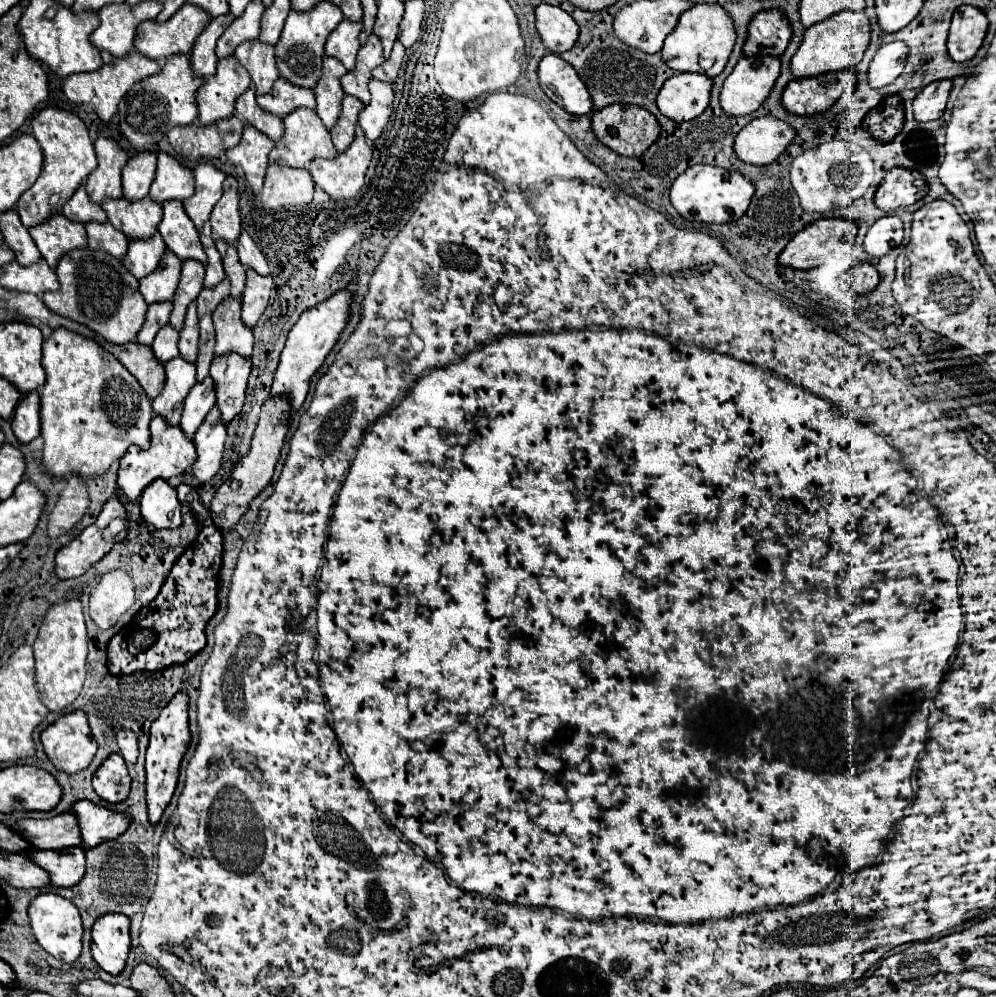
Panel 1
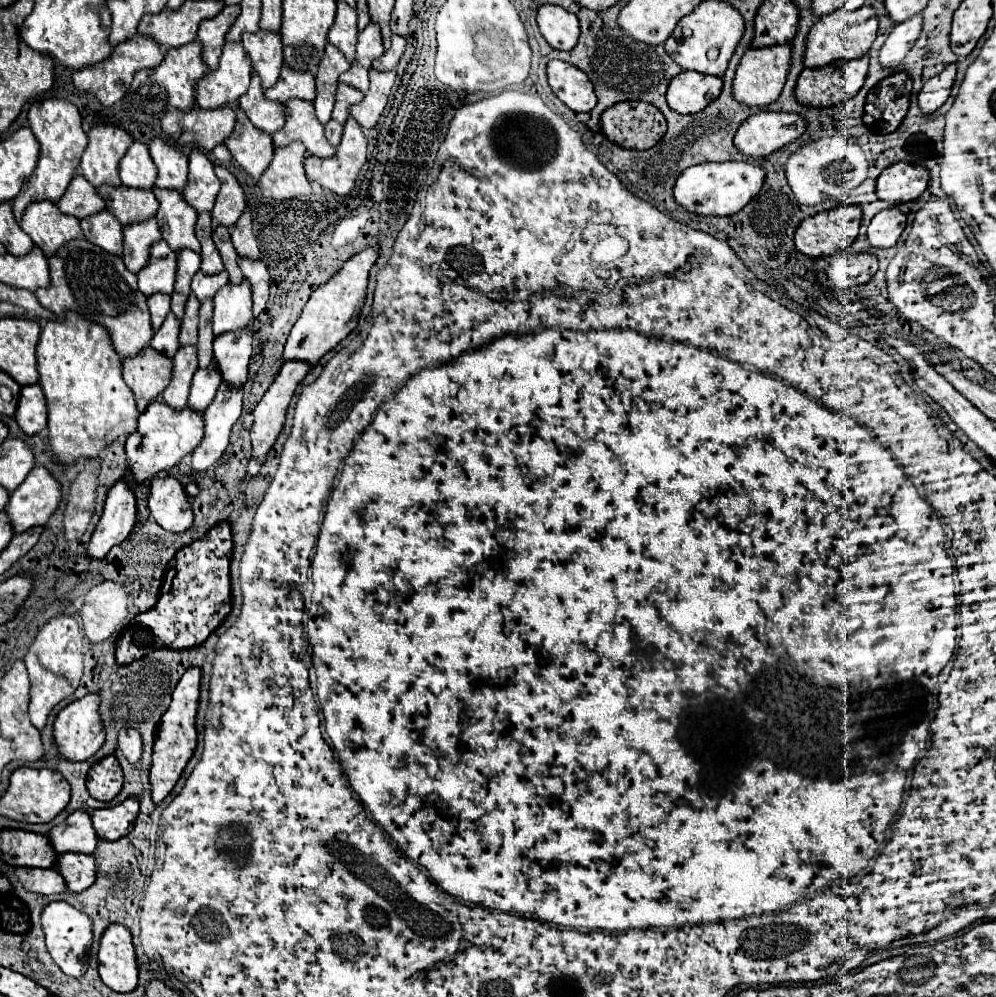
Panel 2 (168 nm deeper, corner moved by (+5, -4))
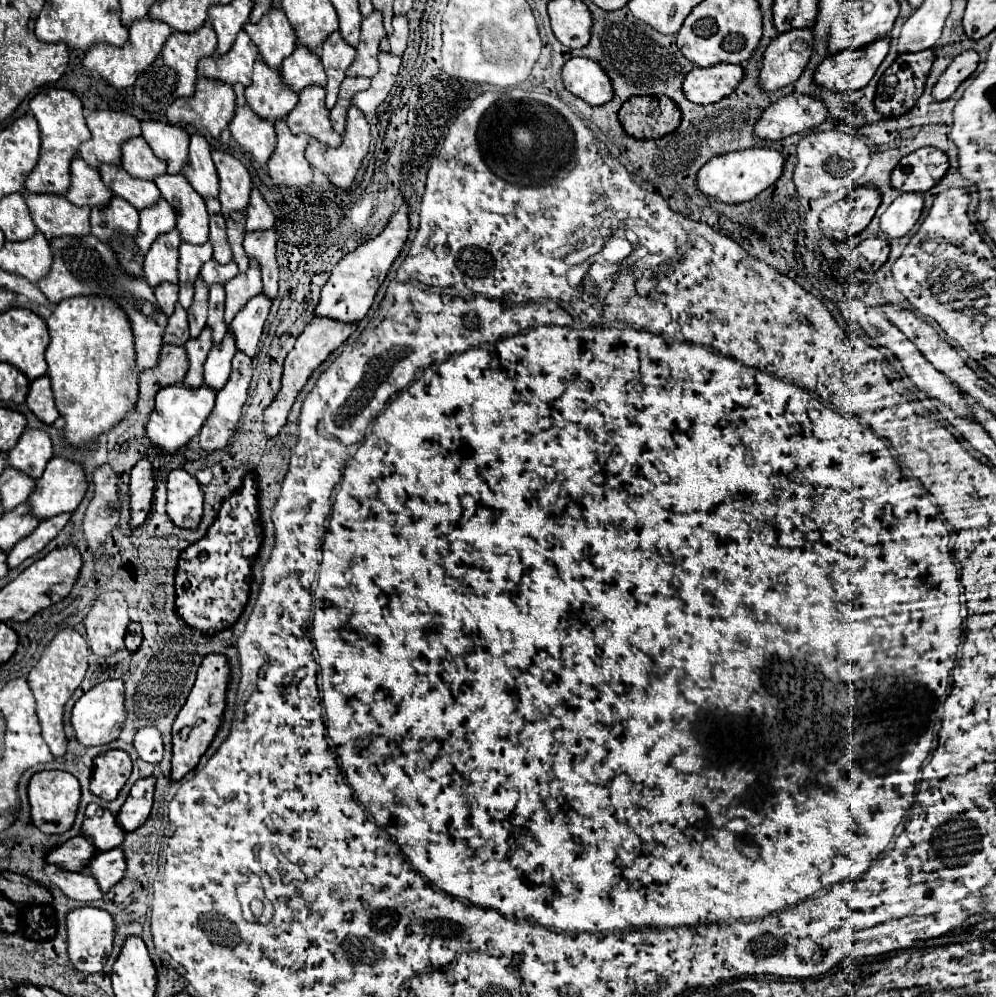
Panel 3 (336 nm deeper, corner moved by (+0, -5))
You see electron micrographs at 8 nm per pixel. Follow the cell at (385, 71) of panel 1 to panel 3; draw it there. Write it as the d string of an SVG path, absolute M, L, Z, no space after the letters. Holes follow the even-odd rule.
M394 17L392 27L394 27L394 33L388 35L388 37L380 43L380 49L402 57L402 53L404 53L404 49L406 49L406 41L408 41L408 19L406 19L406 17Z

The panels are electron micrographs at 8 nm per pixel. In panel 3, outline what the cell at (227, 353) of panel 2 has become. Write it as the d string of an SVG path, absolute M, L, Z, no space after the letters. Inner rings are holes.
M256 295L230 323L230 333L234 335L240 353L246 353L248 357L256 355L258 339L262 335L264 321L268 317L268 309L270 309L270 299L266 299L264 295Z

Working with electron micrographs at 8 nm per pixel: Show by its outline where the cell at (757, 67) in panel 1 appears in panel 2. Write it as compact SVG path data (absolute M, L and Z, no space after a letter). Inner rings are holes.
M777 44L767 48L751 48L741 58L733 80L733 94L747 106L767 106L779 98L791 66L791 44Z

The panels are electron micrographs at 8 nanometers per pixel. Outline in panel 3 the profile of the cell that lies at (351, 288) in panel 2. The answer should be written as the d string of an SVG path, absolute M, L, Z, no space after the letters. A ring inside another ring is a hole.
M402 205L400 211L390 217L386 229L378 237L366 241L364 245L356 247L352 253L348 253L344 259L338 261L338 265L332 269L330 279L322 287L322 297L314 309L314 317L326 317L342 323L360 323L366 317L392 261L402 251L406 237L408 237L408 207Z

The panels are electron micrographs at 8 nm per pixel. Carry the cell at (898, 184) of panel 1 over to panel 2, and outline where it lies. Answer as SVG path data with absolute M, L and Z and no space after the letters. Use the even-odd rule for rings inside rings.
M909 162L887 166L877 180L877 196L883 202L909 202L919 198L929 182L929 170Z

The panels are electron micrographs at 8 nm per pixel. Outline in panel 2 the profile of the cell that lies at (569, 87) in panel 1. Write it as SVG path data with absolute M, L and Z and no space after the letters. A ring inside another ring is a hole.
M551 60L547 66L547 74L553 92L571 110L589 112L597 104L591 80L577 66L561 60Z

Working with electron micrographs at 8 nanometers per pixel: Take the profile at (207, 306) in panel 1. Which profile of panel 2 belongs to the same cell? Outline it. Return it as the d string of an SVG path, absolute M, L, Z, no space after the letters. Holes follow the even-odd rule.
M199 270L199 272L193 276L191 290L193 290L193 294L195 294L199 300L203 300L203 298L213 298L213 296L217 294L217 290L221 290L227 282L229 282L227 270L215 274L215 276L209 276L209 274L205 274L203 270Z

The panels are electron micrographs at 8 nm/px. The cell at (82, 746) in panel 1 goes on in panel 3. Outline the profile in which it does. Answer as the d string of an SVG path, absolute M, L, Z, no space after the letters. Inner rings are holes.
M108 679L86 691L76 701L70 721L78 743L84 747L108 745L112 739L118 739L124 725L124 683L120 679Z

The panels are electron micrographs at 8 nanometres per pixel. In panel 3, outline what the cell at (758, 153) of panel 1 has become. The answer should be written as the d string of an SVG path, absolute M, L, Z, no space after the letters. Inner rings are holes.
M792 93L778 99L762 113L758 125L754 125L754 137L766 141L780 141L794 133L818 127L826 117L828 111L824 103L808 95Z

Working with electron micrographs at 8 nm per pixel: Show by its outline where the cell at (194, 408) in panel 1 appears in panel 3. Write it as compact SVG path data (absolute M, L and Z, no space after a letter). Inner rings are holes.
M228 333L218 347L212 347L204 363L204 387L220 391L230 377L230 361L236 355L234 337Z

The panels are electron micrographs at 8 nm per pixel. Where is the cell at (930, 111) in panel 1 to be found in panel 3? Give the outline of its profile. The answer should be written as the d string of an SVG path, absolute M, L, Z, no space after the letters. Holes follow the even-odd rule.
M974 49L962 51L962 53L950 63L950 67L940 75L938 83L936 83L934 89L932 89L932 97L934 97L936 101L946 101L946 99L958 89L958 85L976 71L978 61L980 61L980 59L978 59L978 53L976 53Z

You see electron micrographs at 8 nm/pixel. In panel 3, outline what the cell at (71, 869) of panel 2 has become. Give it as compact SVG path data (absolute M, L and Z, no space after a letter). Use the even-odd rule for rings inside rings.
M114 847L106 853L96 853L86 865L88 875L96 879L102 893L106 893L106 889L116 885L124 877L124 869L126 869L126 863L120 847Z

